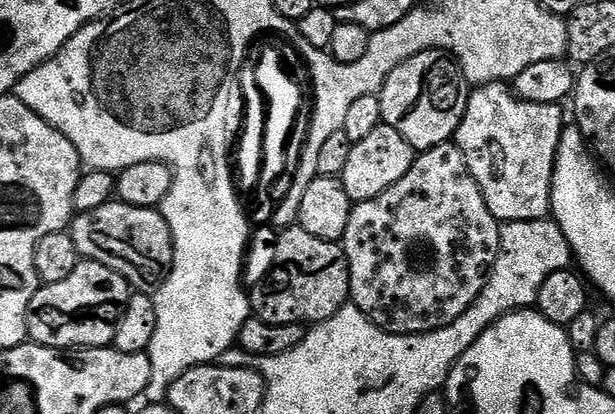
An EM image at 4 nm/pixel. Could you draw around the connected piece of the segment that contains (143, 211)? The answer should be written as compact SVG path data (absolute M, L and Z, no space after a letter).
M110 202L80 213L72 221L71 231L75 246L84 259L115 270L115 274L124 276L130 289L156 293L173 268L173 235L157 208Z

